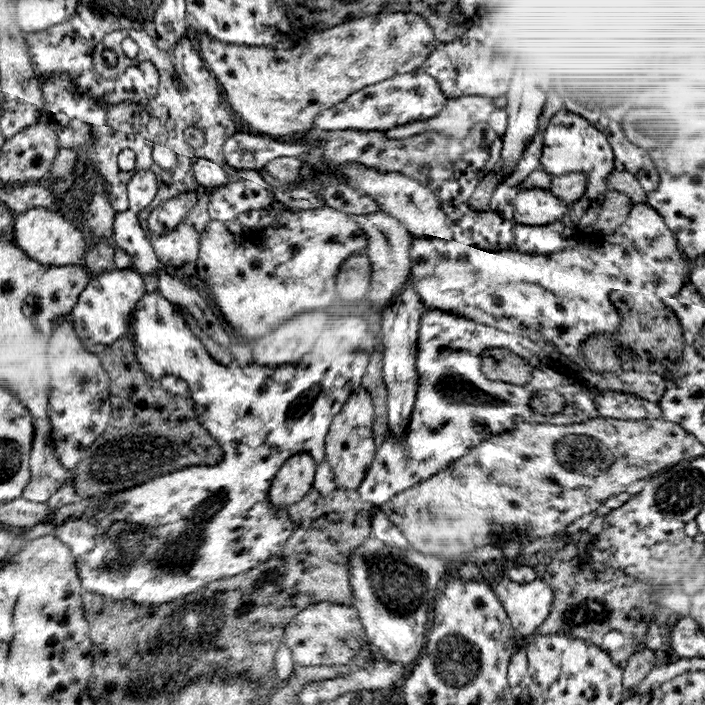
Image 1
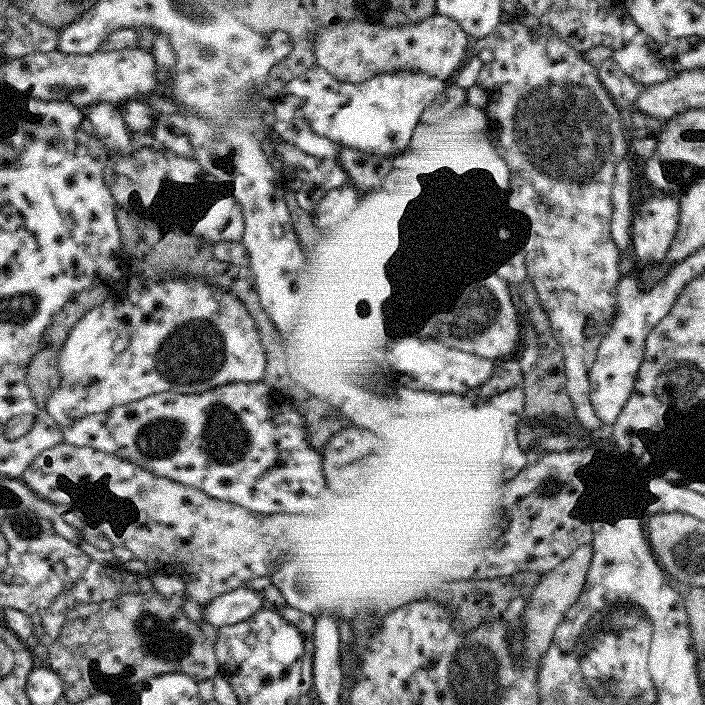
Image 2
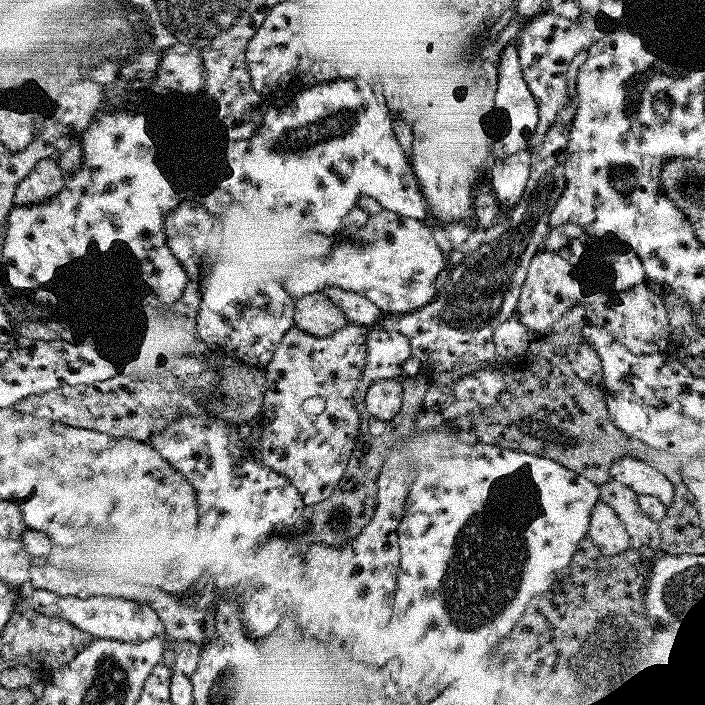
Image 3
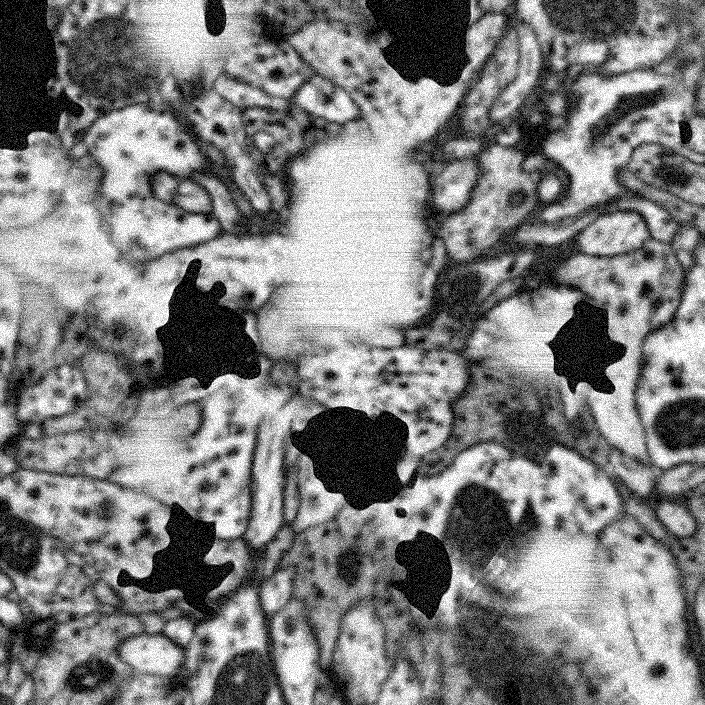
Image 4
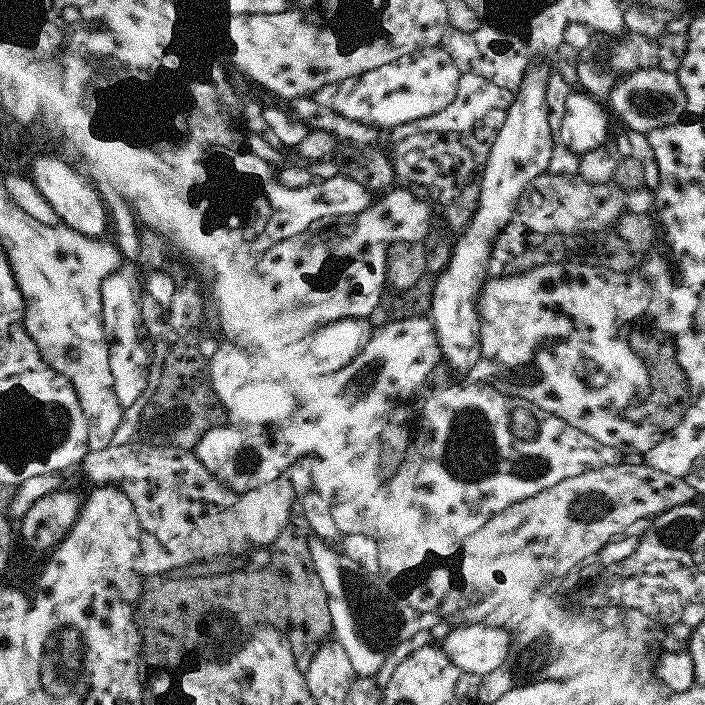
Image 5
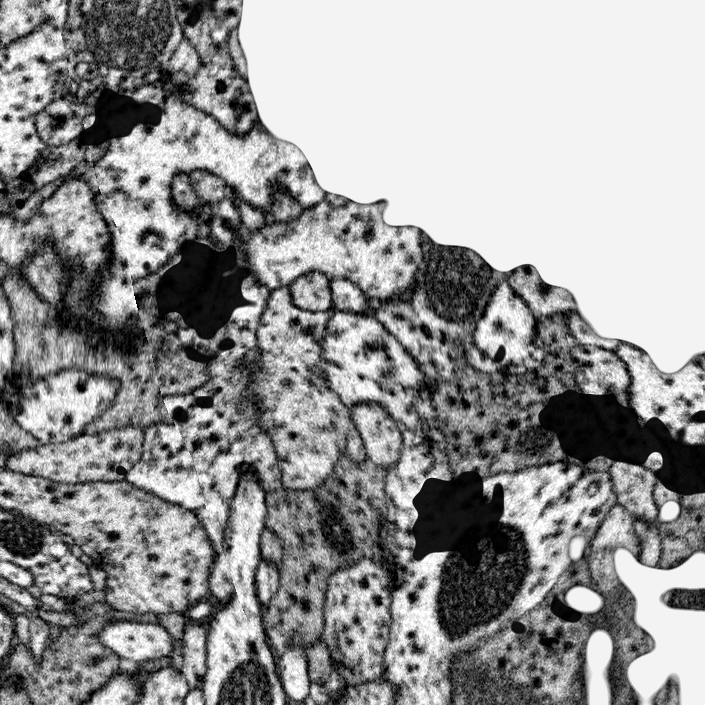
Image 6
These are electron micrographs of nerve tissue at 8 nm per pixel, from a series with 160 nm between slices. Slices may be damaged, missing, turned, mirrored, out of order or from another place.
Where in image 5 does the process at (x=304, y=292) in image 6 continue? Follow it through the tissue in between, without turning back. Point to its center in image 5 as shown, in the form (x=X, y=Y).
(x=405, y=260)

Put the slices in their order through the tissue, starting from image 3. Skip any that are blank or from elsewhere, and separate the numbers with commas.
3, 6, 4, 1, 5, 2

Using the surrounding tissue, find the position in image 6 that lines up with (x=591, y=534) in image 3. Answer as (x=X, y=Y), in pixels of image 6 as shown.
(x=597, y=532)

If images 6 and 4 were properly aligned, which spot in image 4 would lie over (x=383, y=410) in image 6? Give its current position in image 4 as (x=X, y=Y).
(x=384, y=396)

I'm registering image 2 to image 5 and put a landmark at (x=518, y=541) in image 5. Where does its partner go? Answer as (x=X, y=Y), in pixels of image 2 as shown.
(x=177, y=514)

